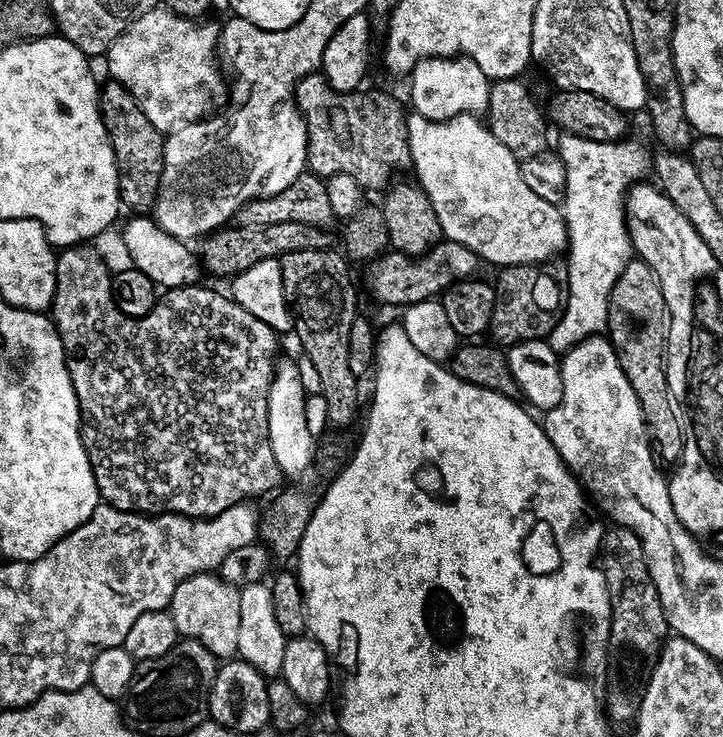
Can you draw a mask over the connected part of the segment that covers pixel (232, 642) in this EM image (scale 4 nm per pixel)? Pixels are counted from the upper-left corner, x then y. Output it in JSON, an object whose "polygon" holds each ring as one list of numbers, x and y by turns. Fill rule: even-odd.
{"polygon":[[199,572,183,580,174,590,170,605,177,633,183,639,197,640,218,658,232,658,238,653,238,618,242,614,240,589,230,586,219,575]]}

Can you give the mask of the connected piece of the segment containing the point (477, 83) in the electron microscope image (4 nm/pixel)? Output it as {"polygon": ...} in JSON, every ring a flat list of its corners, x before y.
{"polygon":[[439,56,418,62,412,67,410,79,407,81,408,92,412,95,415,115,424,116,428,120,449,120,455,116,476,116,488,111,490,98,490,81,486,74,482,74,482,66,468,56]]}

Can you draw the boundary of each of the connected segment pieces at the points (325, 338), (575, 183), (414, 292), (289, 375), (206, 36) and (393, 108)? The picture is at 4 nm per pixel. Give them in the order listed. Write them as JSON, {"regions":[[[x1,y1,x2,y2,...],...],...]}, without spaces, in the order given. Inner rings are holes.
{"regions":[[[296,250,279,258,284,287,284,303,296,319,296,336,316,371,319,391,326,398,327,423,344,428,356,416,360,404,358,377,350,370,348,339,350,326,358,314,356,288,348,273,349,261,339,251]],[[561,135,558,155,566,166,566,190,562,211,567,226,568,279,564,311,546,338,557,354,563,354,588,336,601,335,608,324,609,296,614,282,634,258,629,238,624,198,633,184,645,179,650,152,636,140,625,138,614,144]],[[444,238,440,243,433,244,431,248,422,256,407,256,405,252,389,250,383,256,371,261,367,265,368,268,368,288,372,291,374,299,382,304,400,304,399,306,407,306,409,304,417,304,423,300,430,300,439,297,450,285,455,284,458,280,471,280,477,275,476,267,481,267,482,261,480,257,473,254,469,248,462,246,458,242]],[[283,362,275,365,272,374,272,385,268,391,268,437,270,438,270,450,274,450,274,462,278,462,281,473,285,477,300,476,312,464,312,455,318,452,318,444,314,441,314,434,310,430,310,426,306,426,306,402,308,396,304,392,304,384,300,381,300,372,292,364,283,364]],[[163,6,151,8,146,14,142,14,132,23,130,27,118,36,115,42,108,47,106,53,106,61,108,60,108,76,120,83,128,93,134,97,138,102,138,106,142,106,142,114,146,114,146,118,150,118,150,122,154,122,154,126,165,134,172,131,174,121,172,121,172,100,177,100,178,103,184,104,188,100,188,95,191,94,192,88,200,88,205,84,206,87,212,88,219,82,220,76,216,73,216,60,218,61,218,41,220,38,220,28,212,24,200,24,204,22,197,22,196,20,188,20,185,16,179,16,173,12,168,11]],[[319,71,310,73,309,76,304,76,296,84,296,91,294,93,294,99,296,107,299,108,300,113,304,116,306,122,306,130,308,131,308,162,306,165,307,171,311,175,321,178,327,178,334,174,350,174,350,178,354,178,354,182,358,182,361,188,365,190,371,190,371,188,380,188,384,190,389,187,390,179,388,175,391,174,395,168,408,168,412,162,412,155,408,149,408,125,406,123,406,112,400,109,400,104,392,96,387,96,384,92,376,92,373,96,363,96,363,91,357,90,355,92,336,92,333,88,328,87,328,81,324,79,323,75]]]}

